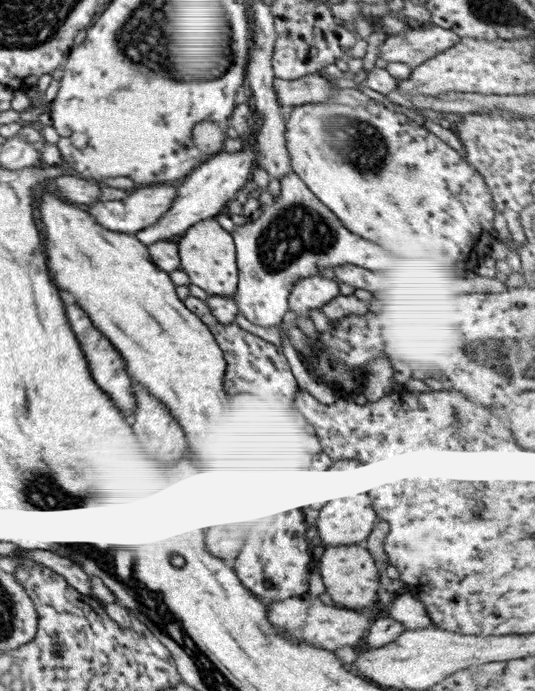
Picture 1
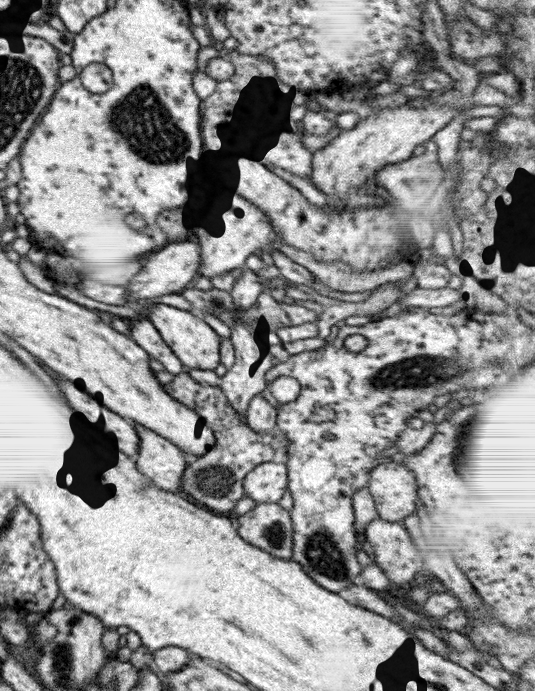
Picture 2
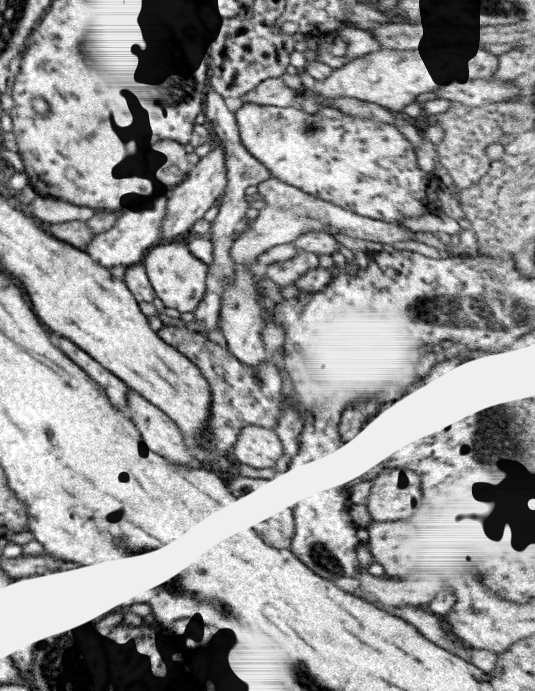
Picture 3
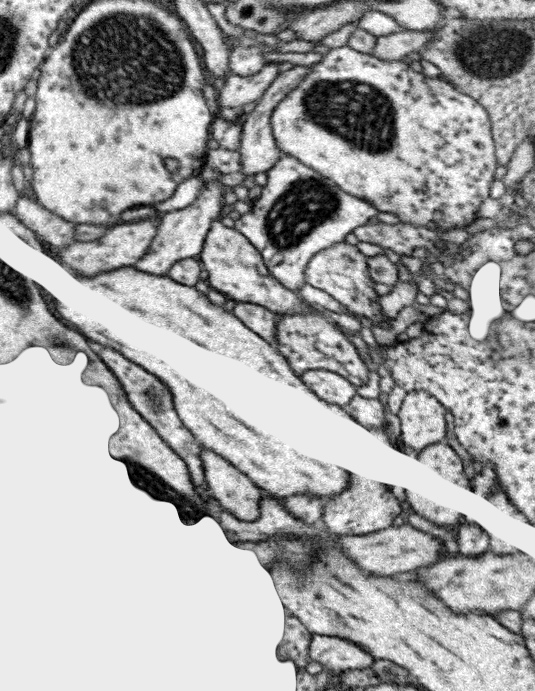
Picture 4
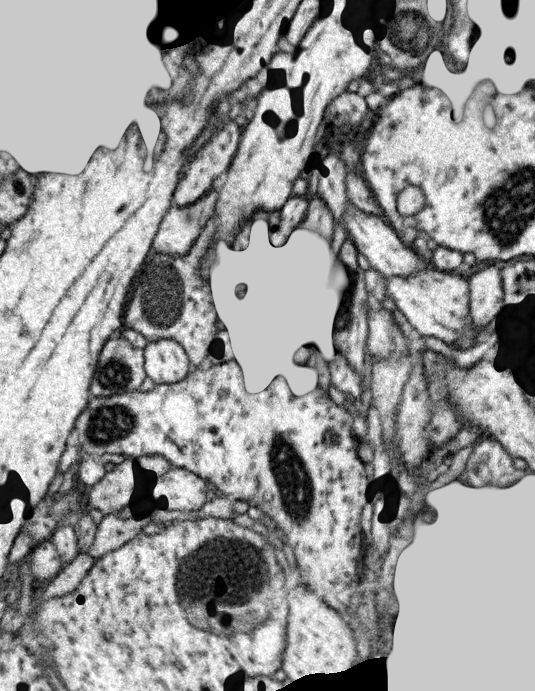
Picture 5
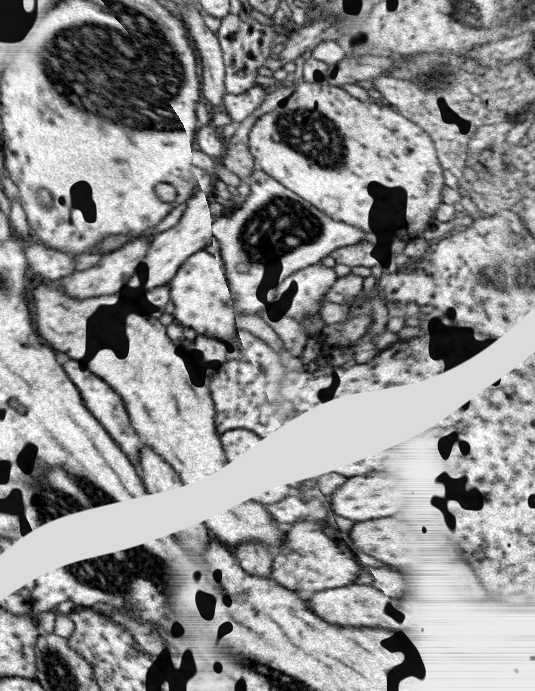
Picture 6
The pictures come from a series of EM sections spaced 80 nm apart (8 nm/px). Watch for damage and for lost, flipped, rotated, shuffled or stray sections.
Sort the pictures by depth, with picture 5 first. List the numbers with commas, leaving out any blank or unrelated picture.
5, 2, 3, 1, 6, 4

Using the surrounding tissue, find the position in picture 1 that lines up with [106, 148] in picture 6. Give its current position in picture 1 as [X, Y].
[142, 105]

